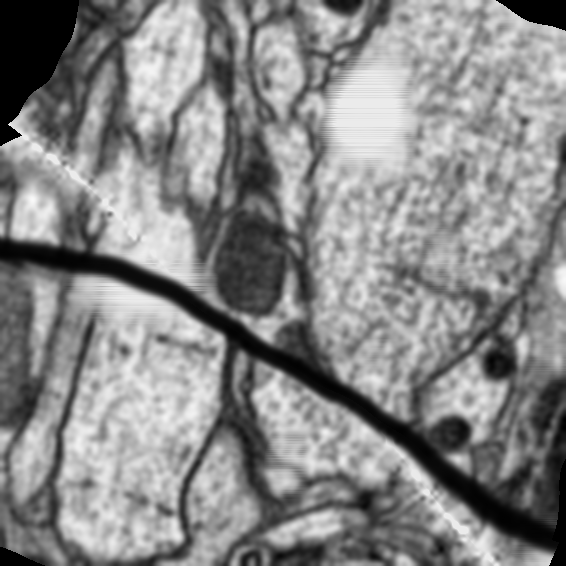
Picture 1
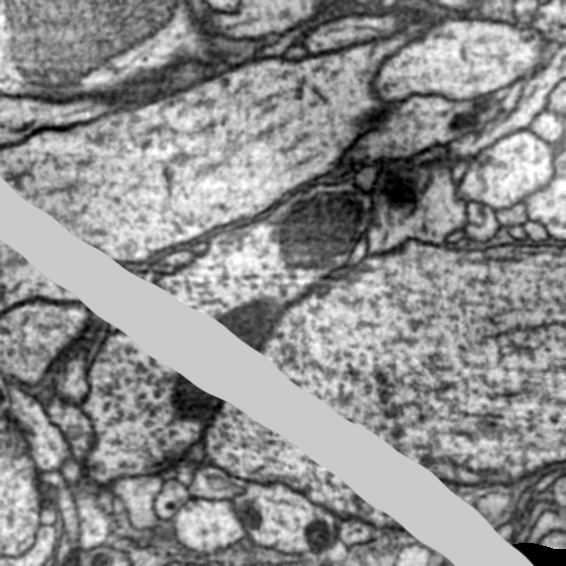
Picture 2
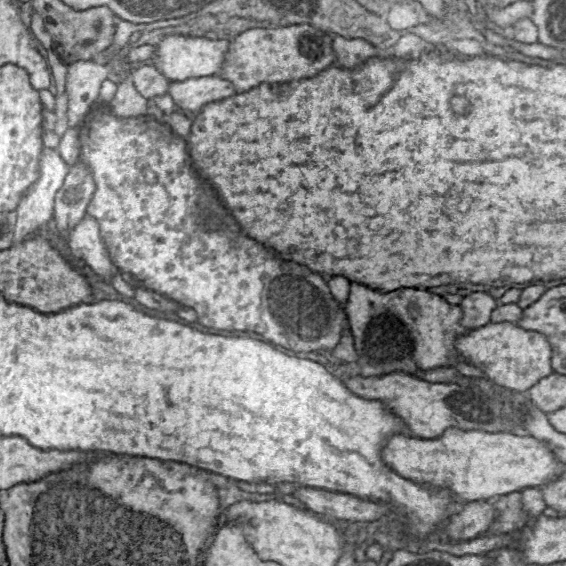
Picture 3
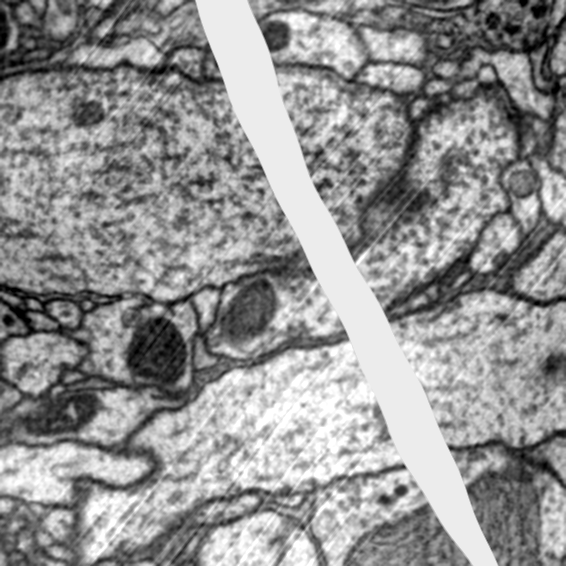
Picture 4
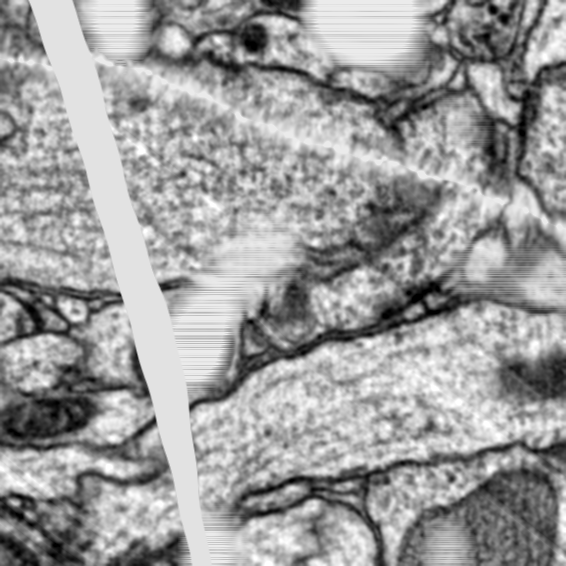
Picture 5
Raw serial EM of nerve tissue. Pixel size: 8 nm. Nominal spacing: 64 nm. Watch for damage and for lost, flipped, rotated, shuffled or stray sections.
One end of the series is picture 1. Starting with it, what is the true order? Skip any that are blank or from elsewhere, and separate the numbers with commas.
1, 2, 3, 4, 5

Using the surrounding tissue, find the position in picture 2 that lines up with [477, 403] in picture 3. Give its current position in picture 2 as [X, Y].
[481, 121]

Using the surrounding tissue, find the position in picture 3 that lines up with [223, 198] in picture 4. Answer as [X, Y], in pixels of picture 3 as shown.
[327, 191]

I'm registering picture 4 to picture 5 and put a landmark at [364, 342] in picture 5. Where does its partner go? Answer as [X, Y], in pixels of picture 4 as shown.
[330, 350]

